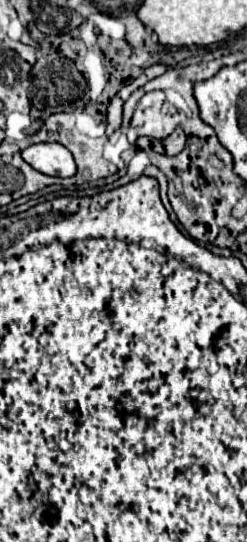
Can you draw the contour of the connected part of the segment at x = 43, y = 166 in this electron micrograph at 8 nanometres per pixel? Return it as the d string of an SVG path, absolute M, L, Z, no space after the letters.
M37 143L27 147L23 159L37 171L53 177L73 177L77 173L75 159L61 143Z

